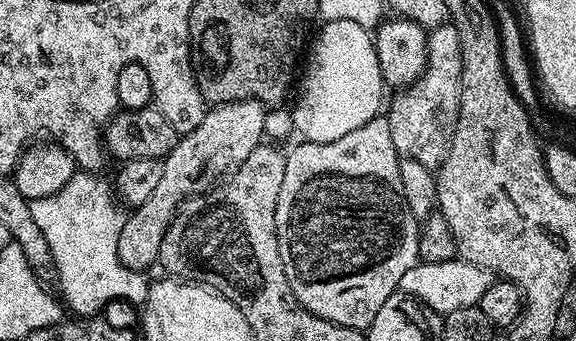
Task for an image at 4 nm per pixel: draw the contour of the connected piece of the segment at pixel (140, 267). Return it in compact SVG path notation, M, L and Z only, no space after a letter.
M258 99L218 103L206 110L203 121L199 121L199 126L194 131L178 138L175 149L171 149L171 153L163 160L163 177L159 177L154 191L151 192L151 197L147 197L147 201L143 201L143 205L136 208L132 212L133 215L130 214L126 218L123 231L119 235L118 253L121 256L121 263L127 269L148 272L148 267L157 263L159 245L181 204L190 199L192 195L200 195L201 192L208 191L210 187L224 179L230 171L243 165L243 161L247 161L247 157L251 157L251 153L256 147L262 146L261 134L265 131L265 111L267 111L266 104L259 102Z

